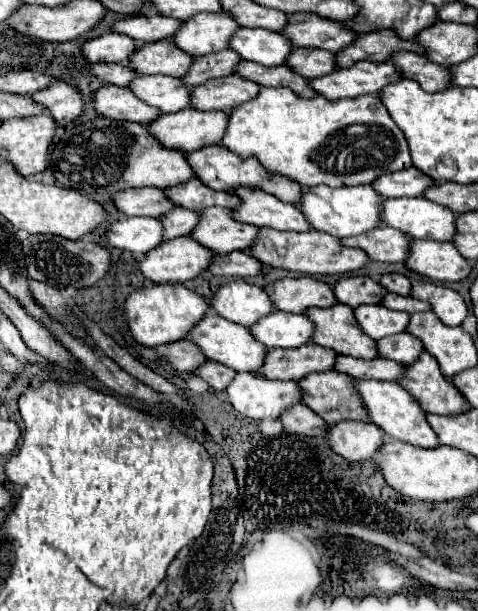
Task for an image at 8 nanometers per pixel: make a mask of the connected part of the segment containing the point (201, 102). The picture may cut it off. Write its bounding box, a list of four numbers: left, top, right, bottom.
[192,74,260,112]

